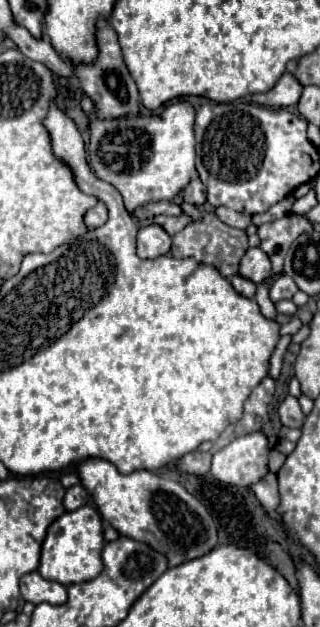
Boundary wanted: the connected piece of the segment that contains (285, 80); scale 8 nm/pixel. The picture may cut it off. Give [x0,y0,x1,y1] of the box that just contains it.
[253,72,303,108]

